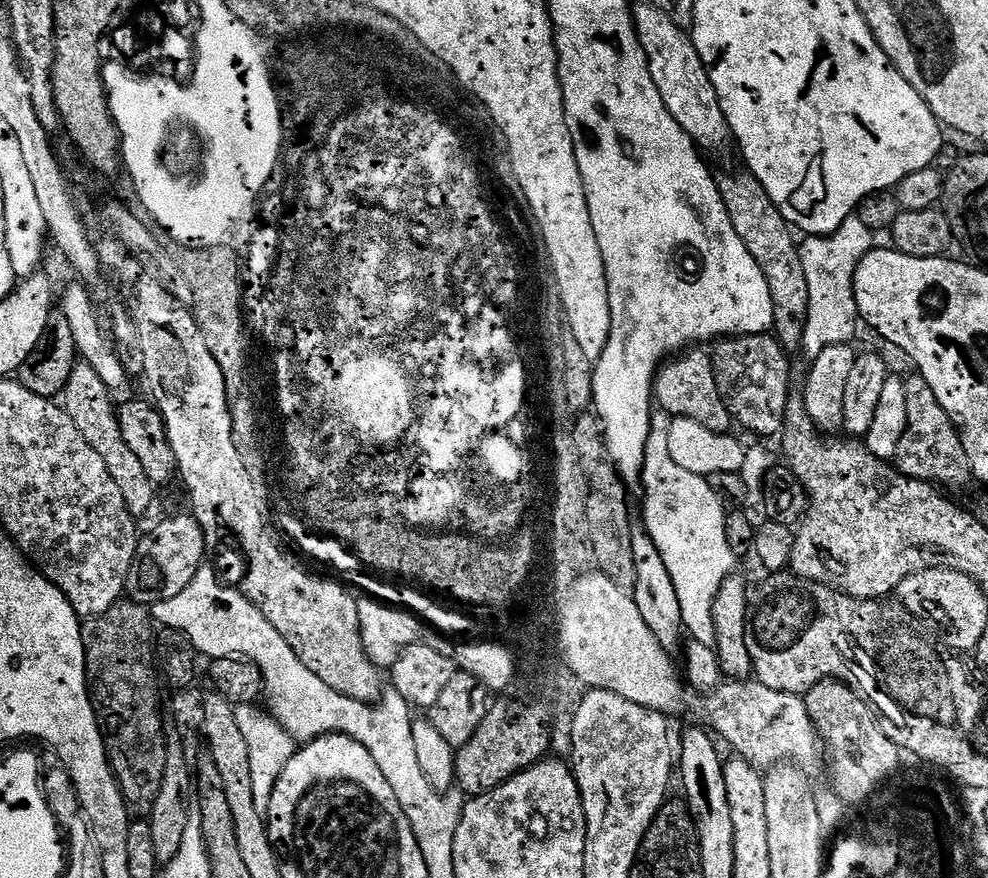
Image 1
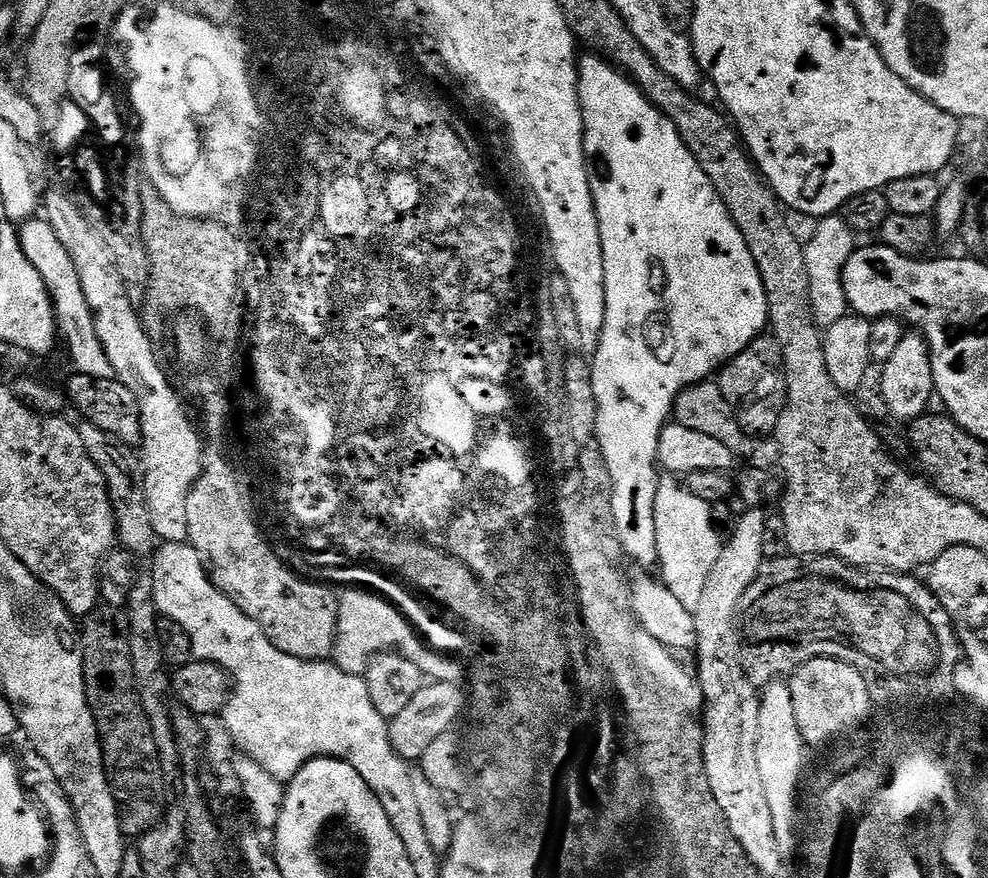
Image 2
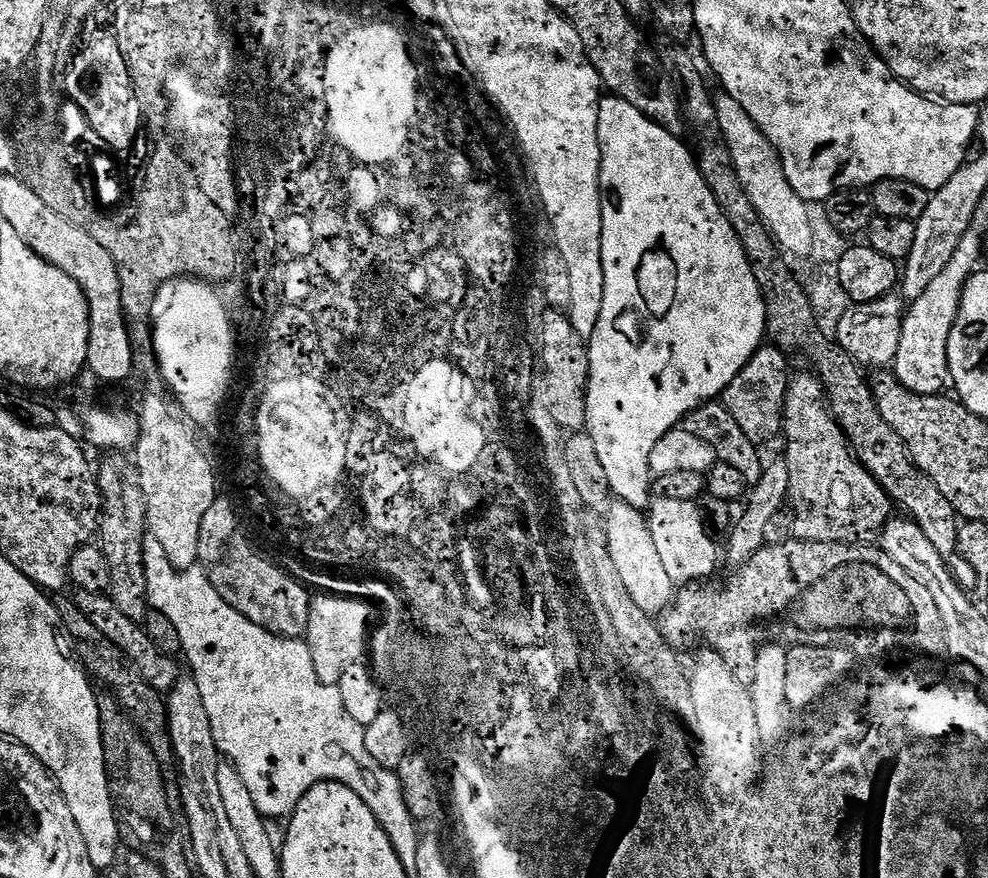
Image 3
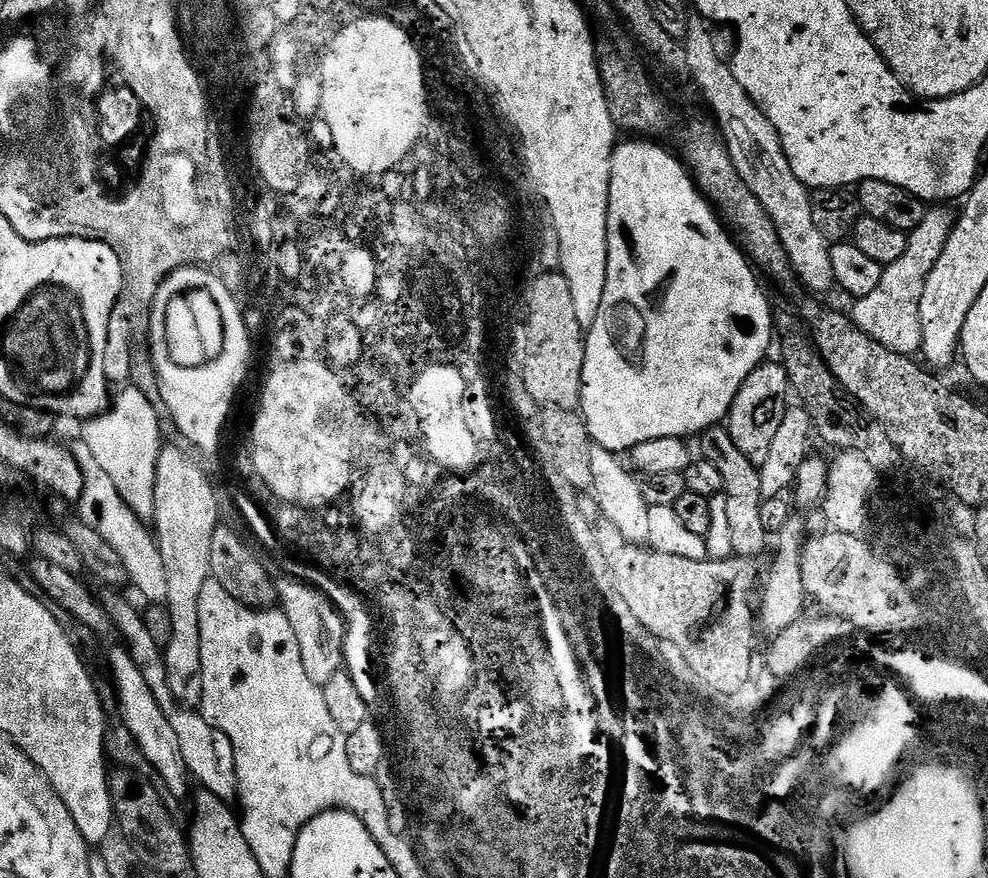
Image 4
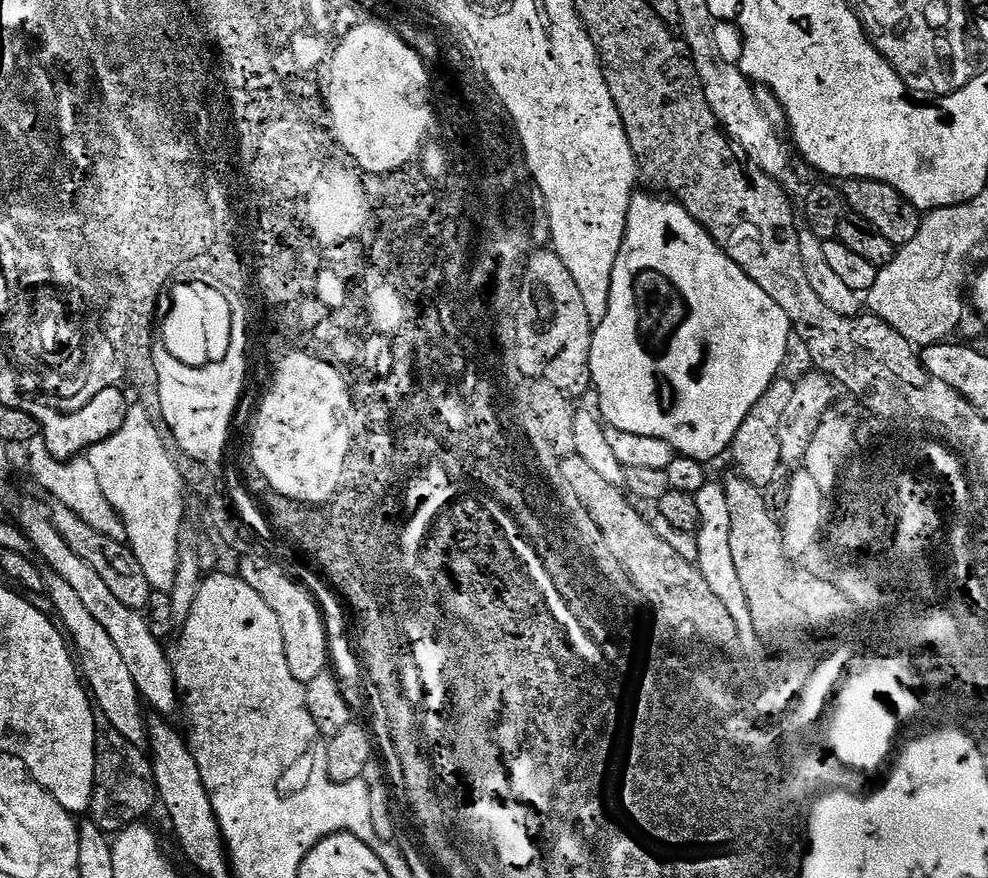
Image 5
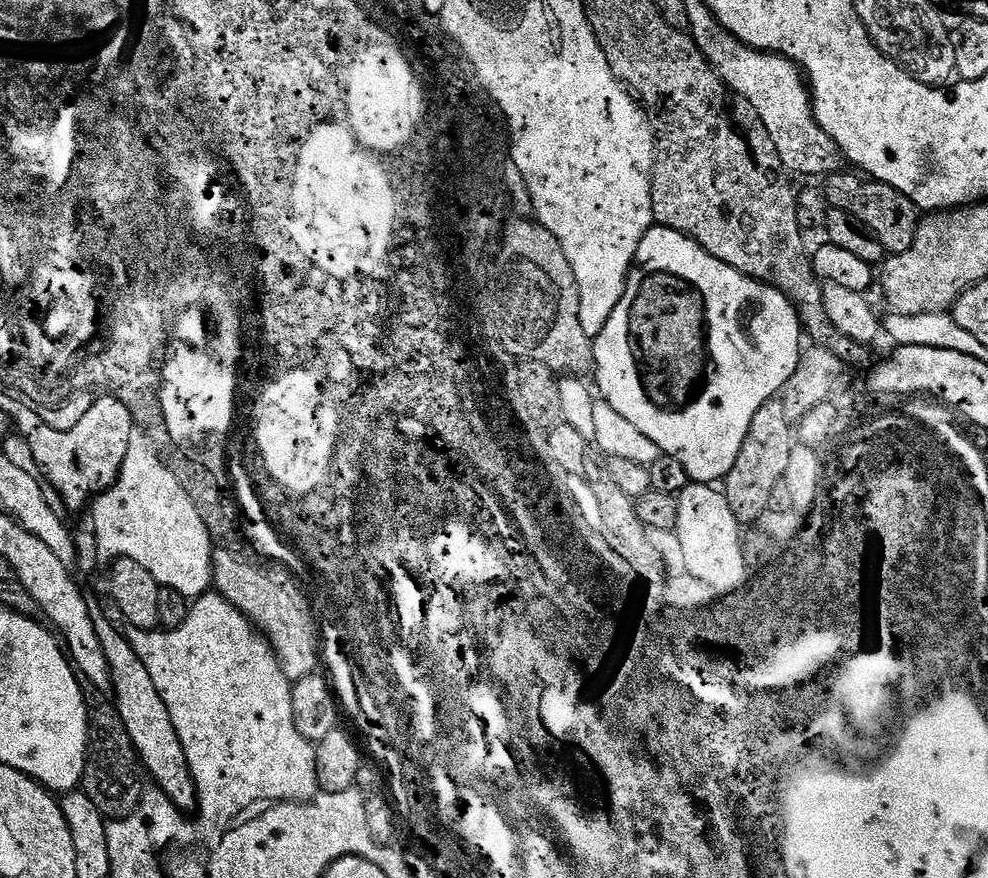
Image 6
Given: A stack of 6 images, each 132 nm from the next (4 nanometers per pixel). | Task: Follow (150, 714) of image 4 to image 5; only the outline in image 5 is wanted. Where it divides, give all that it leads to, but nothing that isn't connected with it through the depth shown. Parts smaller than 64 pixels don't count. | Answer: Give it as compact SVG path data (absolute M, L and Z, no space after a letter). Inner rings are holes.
M55 574L49 575L46 580L46 595L52 600L52 612L60 615L59 623L78 657L78 668L82 673L82 679L95 707L102 714L106 714L108 728L134 742L134 746L144 748L149 743L149 717L144 716L146 705L140 697L138 686L134 686L134 678L122 659L122 653L114 647L110 634L106 634L106 629L91 616L90 610L86 610L86 605L80 601L78 594L65 579Z

